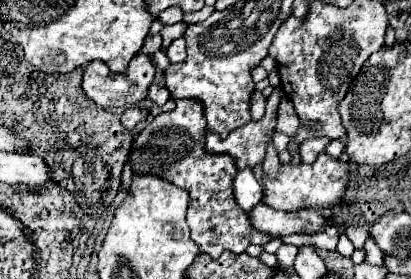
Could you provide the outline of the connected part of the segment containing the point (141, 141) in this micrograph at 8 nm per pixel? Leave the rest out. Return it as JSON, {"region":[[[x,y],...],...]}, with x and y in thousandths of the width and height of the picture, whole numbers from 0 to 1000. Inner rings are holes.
{"region":[[[426,358],[426,394],[387,409],[358,437],[343,480],[324,509],[319,602],[343,624],[387,624],[411,652],[455,674],[460,746],[455,803],[465,817],[465,860],[489,889],[489,903],[513,925],[533,925],[547,896],[586,910],[606,875],[650,875],[664,846],[616,824],[601,767],[567,710],[562,645],[572,631],[572,581],[562,559],[528,559],[499,545],[499,416],[479,358]]]}

